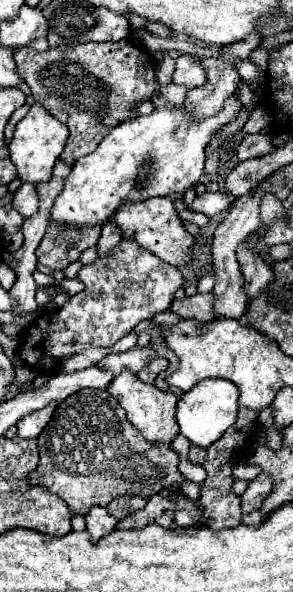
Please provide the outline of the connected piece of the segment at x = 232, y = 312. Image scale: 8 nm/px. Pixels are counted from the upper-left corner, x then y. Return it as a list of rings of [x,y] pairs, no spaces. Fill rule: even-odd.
[[[248,192],[246,196],[238,198],[228,214],[224,216],[222,224],[216,228],[214,232],[214,240],[212,240],[212,256],[214,256],[214,270],[216,270],[216,286],[212,290],[212,294],[216,296],[216,318],[232,318],[232,320],[240,320],[246,312],[246,304],[248,298],[244,296],[244,276],[238,268],[236,262],[236,248],[240,242],[244,242],[250,234],[258,232],[260,224],[260,200],[262,200],[264,192]]]

